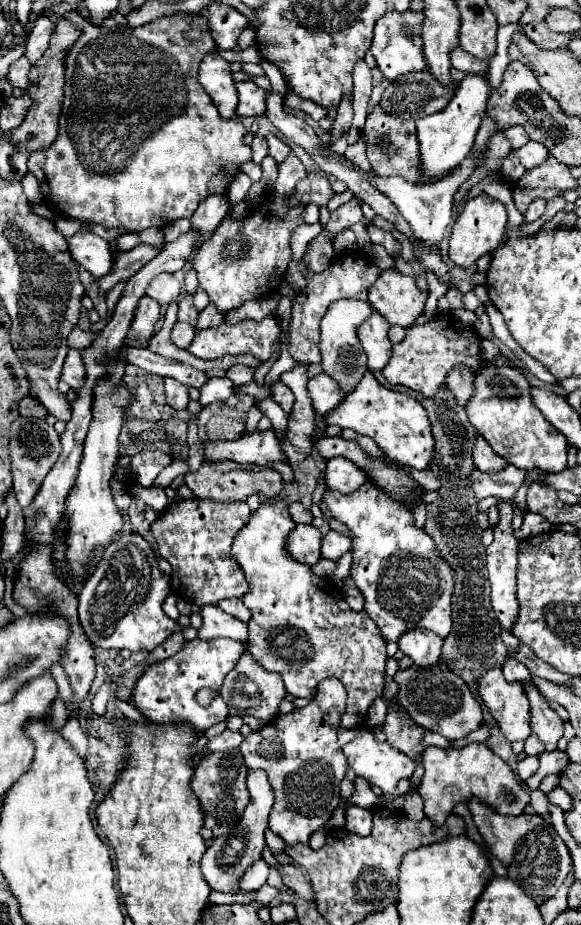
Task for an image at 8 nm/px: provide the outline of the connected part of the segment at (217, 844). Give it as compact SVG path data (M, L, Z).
M264 772L248 774L248 790L250 790L250 802L248 802L248 808L244 810L242 820L236 824L236 828L228 836L216 836L212 846L208 846L202 856L202 876L214 892L238 892L240 890L238 884L244 872L256 860L260 860L260 854L264 848L264 830L268 826L268 814L274 804L274 794Z

